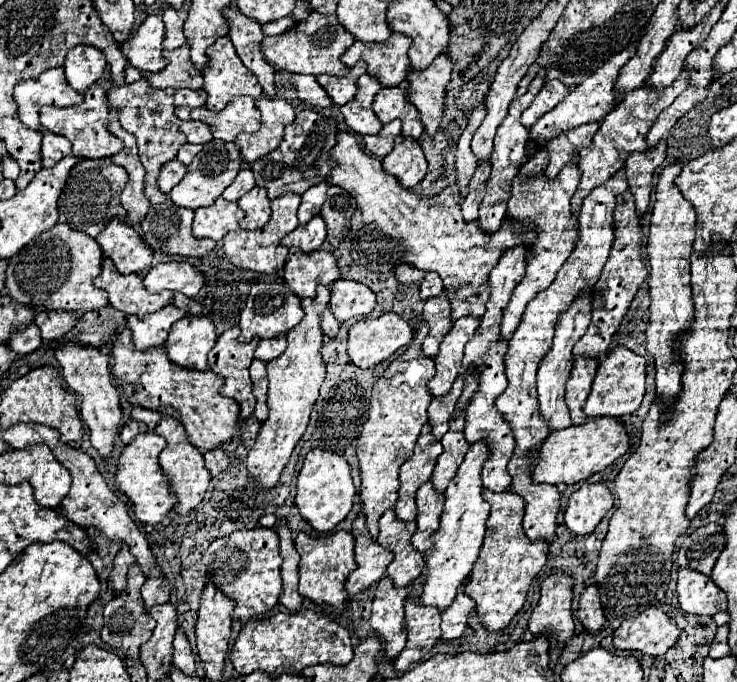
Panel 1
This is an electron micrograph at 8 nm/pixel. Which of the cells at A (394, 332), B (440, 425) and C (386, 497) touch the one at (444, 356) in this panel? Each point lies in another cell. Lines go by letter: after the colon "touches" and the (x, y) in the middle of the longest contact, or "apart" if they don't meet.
A: apart
B: touches (450, 388)
C: touches (431, 378)

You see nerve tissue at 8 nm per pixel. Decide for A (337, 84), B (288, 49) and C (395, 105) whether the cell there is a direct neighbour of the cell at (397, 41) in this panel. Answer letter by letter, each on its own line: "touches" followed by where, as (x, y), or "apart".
A: touches (363, 61)
B: touches (342, 54)
C: touches (390, 86)

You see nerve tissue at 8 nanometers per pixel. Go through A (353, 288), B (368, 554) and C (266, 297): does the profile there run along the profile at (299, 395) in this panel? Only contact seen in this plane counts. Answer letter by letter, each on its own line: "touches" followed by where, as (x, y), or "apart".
A: touches (329, 296)
B: apart
C: touches (300, 319)

